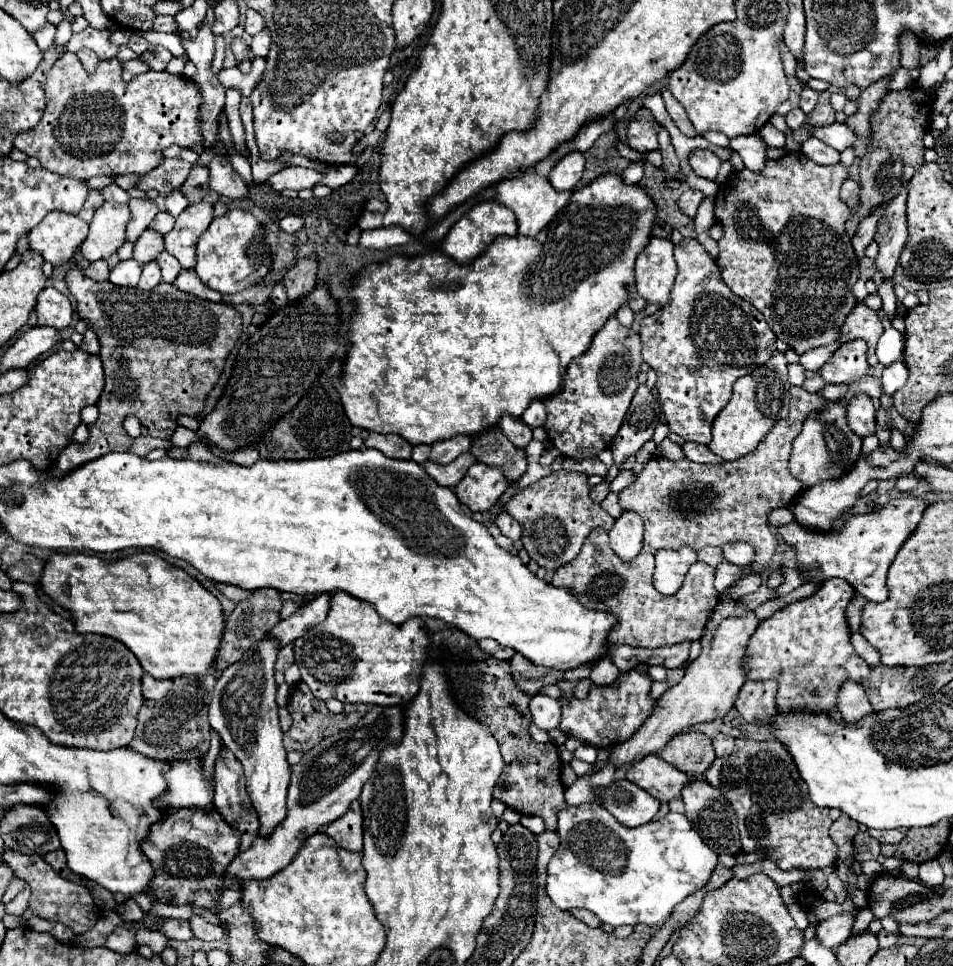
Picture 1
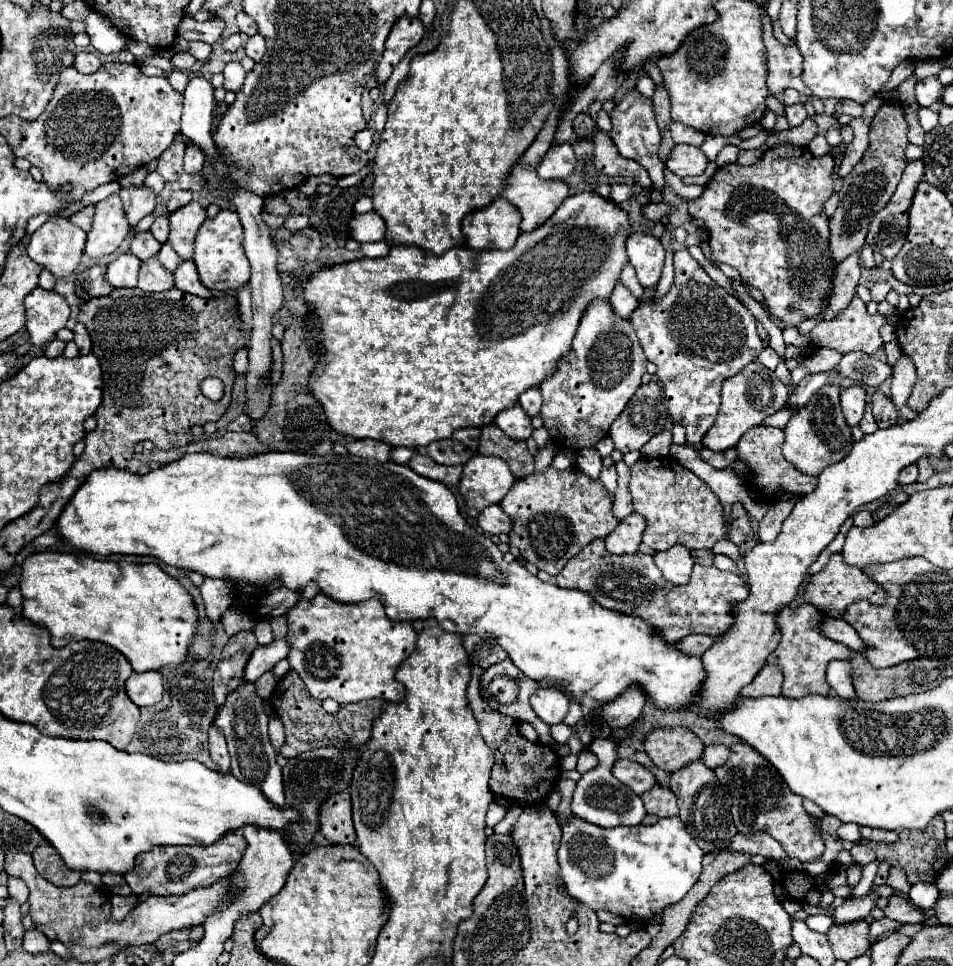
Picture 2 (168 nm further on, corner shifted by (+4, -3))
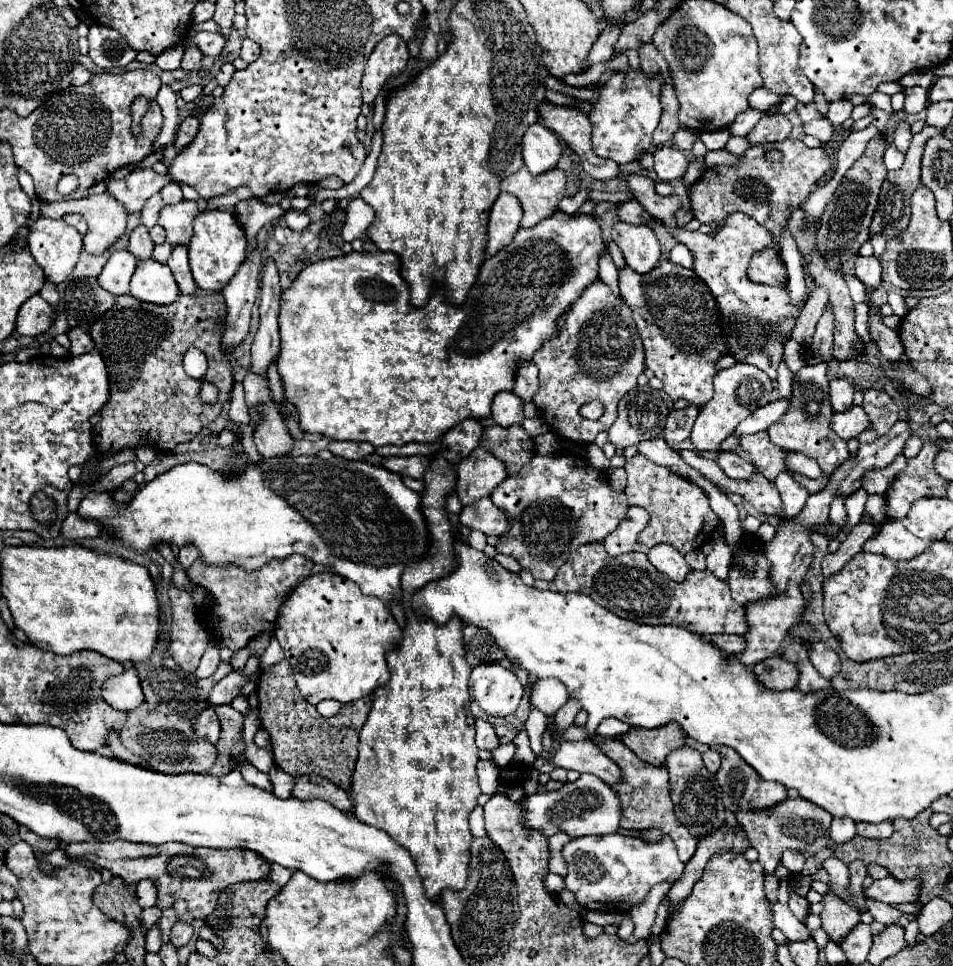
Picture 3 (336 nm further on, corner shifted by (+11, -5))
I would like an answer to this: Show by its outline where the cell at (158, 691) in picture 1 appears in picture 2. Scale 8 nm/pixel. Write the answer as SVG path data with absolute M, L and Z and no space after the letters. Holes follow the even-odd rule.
M158 671L132 673L124 687L138 707L156 705L162 699L162 675Z

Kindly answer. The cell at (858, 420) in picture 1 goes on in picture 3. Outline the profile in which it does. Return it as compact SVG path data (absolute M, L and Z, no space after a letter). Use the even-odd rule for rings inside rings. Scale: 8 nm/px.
M831 379L831 405L837 413L843 413L853 407L853 383L849 379Z

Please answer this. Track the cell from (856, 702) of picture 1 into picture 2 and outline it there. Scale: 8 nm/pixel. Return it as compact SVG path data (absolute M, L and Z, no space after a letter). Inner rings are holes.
M830 661L826 679L834 693L842 699L854 699L854 687L852 687L852 677L850 677L850 661Z

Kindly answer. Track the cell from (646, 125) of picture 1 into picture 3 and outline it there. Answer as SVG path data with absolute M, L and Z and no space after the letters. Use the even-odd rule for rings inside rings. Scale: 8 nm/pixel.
M629 69L629 75L615 73L599 91L599 101L589 115L593 125L593 149L599 157L613 159L617 165L637 161L651 147L653 131L661 117L659 79L647 77L643 71Z

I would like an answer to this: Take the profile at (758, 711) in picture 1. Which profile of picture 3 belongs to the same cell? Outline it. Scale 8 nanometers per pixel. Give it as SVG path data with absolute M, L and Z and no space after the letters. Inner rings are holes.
M769 657L753 667L757 681L769 691L787 691L797 683L797 667L781 657Z

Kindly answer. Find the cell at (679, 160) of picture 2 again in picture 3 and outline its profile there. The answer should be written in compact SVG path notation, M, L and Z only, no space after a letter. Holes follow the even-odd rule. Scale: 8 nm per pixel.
M659 147L655 153L655 173L663 181L681 179L689 167L689 159L677 147Z

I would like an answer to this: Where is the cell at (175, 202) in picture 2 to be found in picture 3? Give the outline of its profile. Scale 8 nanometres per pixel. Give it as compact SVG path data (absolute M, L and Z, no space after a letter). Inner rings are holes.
M167 183L163 189L161 189L161 197L165 201L165 205L175 205L179 201L183 201L183 193L179 189L177 183Z

